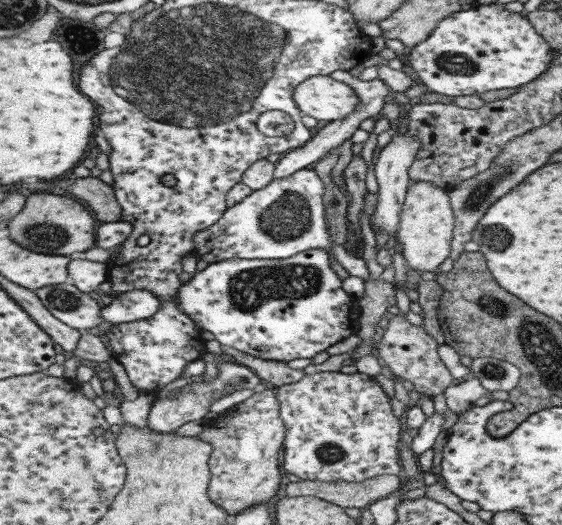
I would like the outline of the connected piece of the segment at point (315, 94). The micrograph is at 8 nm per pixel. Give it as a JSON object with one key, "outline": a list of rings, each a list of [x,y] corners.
{"outline":[[[317,75],[306,78],[293,90],[293,102],[302,116],[311,116],[321,123],[328,123],[343,118],[349,114],[358,103],[357,95],[351,91],[350,86],[337,82],[329,75]]]}

